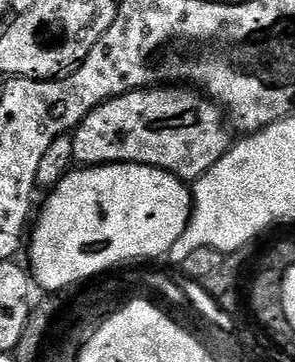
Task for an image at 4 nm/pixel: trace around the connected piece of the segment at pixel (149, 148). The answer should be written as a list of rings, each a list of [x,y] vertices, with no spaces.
[[[185,84],[154,86],[99,104],[72,135],[73,160],[82,167],[103,166],[106,162],[154,166],[192,184],[223,160],[235,141],[229,130],[226,111],[200,89]]]

